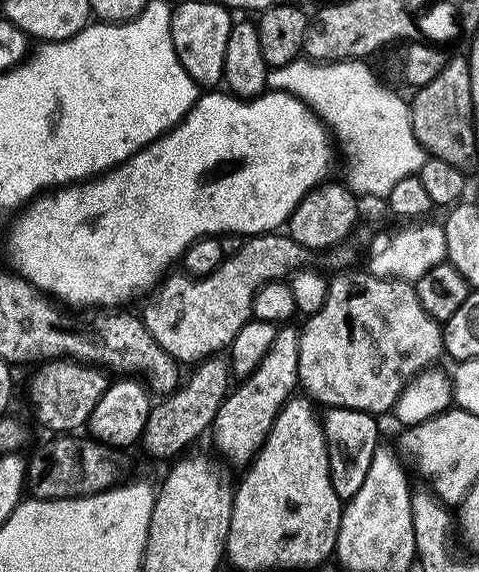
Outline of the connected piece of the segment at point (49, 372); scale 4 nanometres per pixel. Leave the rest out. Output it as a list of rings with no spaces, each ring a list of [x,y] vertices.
[[[48,361],[40,369],[32,379],[32,411],[37,421],[57,436],[83,432],[109,389],[109,376],[95,365],[75,361]]]

